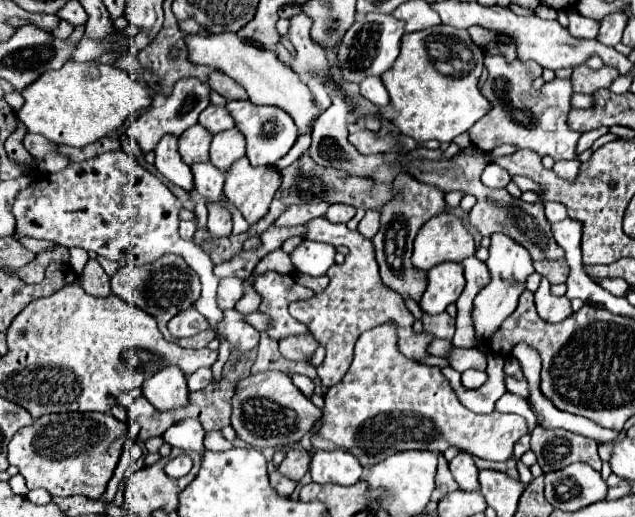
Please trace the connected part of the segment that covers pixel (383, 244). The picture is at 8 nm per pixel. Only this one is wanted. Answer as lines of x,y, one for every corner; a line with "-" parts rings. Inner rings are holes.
399,173
395,177
395,185
397,185
399,193
395,195
393,201
389,201
383,207
381,229
373,237
375,255
377,255
377,263
379,263
381,281
385,283
385,287
397,291
403,299
413,299
413,301
419,303
421,295
425,293
425,287
427,287
427,273
421,271
421,269
415,269
413,263
411,263
413,239
415,239
417,231
423,227
425,221
429,221
437,213
445,211
445,199
443,199
443,193
437,187
419,183
407,173

